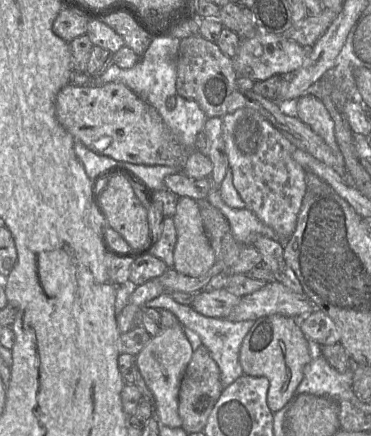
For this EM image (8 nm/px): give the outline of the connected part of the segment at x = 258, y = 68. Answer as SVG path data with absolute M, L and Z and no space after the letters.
M257 31L248 38L242 38L237 54L233 58L233 67L238 77L246 77L254 82L278 75L290 76L303 65L308 51L307 48L285 36Z

